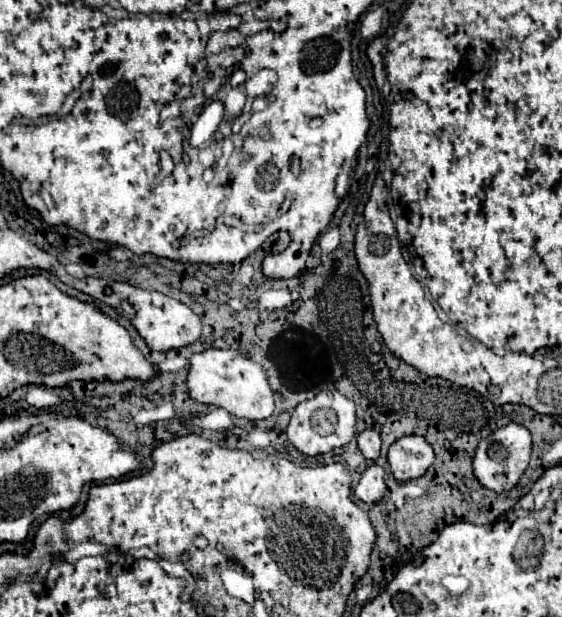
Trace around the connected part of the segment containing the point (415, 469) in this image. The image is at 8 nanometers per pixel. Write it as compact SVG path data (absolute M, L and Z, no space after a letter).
M402 436L388 450L388 464L398 482L420 478L434 462L434 450L424 436Z

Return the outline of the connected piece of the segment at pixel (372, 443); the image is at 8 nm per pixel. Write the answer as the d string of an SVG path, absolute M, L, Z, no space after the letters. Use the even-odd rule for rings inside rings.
M366 428L366 430L362 430L358 434L358 448L368 460L376 460L378 458L380 446L382 446L382 442L380 442L380 434L376 430Z

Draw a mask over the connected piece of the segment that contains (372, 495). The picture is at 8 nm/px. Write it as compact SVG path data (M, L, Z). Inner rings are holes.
M372 464L362 472L362 478L360 478L358 486L354 488L354 496L366 504L372 504L384 496L384 490L386 490L384 468L378 464Z

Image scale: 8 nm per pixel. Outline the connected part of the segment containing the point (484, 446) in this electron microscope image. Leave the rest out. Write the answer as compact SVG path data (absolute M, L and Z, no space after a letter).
M508 424L504 428L498 428L496 432L492 432L492 436L480 440L480 444L478 444L474 460L472 460L474 476L488 490L494 490L494 492L510 490L518 484L520 476L528 468L530 450L532 450L532 438L530 438L530 432L524 426Z

